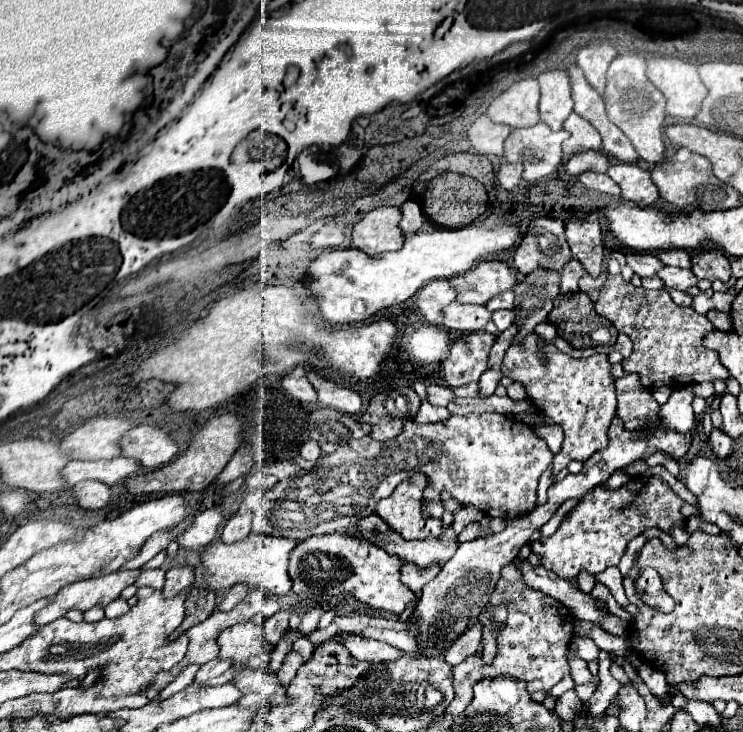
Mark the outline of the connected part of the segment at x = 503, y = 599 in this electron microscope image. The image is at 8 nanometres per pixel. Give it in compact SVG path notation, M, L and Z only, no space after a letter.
M508 564L506 568L502 568L502 576L488 602L488 612L492 612L492 608L500 604L508 608L508 618L502 624L502 628L494 632L496 646L498 646L496 658L492 660L492 664L484 664L482 646L480 646L476 656L470 656L470 660L464 660L462 664L452 668L456 698L446 710L446 714L450 716L460 714L472 700L472 686L482 678L492 678L494 672L496 676L510 674L512 678L526 682L526 690L532 694L536 690L548 692L570 670L566 660L566 650L572 640L574 624L570 620L568 610L562 604L558 604L558 600L546 596L540 590L528 588L522 580L522 574L512 564Z

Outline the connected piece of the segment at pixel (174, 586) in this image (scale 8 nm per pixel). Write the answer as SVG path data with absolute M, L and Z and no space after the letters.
M188 566L170 568L166 572L166 584L162 588L162 596L164 598L174 598L182 590L186 590L188 586L192 586L192 582L194 582L194 570L192 568L188 568Z

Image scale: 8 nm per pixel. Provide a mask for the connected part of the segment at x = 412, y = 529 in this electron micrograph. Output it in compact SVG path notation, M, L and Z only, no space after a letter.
M418 472L396 486L392 496L376 504L376 514L388 522L406 540L426 540L442 532L442 520L424 520L420 510L422 492L428 478Z

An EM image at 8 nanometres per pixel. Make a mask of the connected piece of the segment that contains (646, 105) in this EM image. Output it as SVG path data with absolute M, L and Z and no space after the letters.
M622 54L614 58L608 68L608 84L604 92L606 114L610 122L614 122L632 142L638 156L646 162L660 162L664 158L664 118L666 118L666 98L650 80L646 78L646 60L636 54Z

